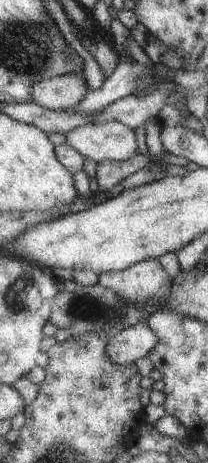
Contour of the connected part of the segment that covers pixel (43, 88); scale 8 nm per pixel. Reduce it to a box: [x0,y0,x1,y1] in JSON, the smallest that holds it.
[31,72,88,110]

